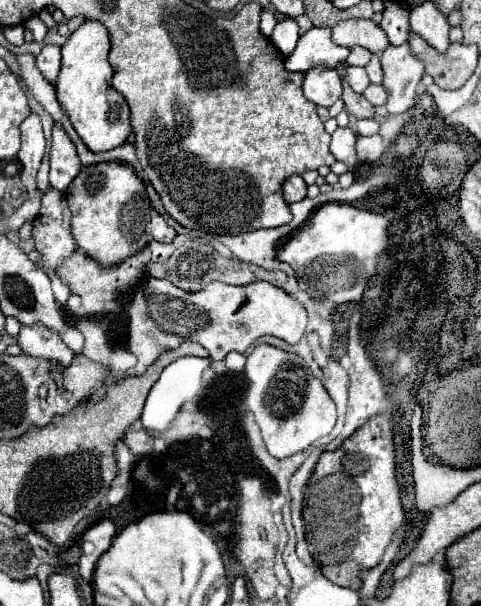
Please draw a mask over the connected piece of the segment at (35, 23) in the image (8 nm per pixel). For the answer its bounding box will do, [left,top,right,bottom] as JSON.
[25,16,47,42]

